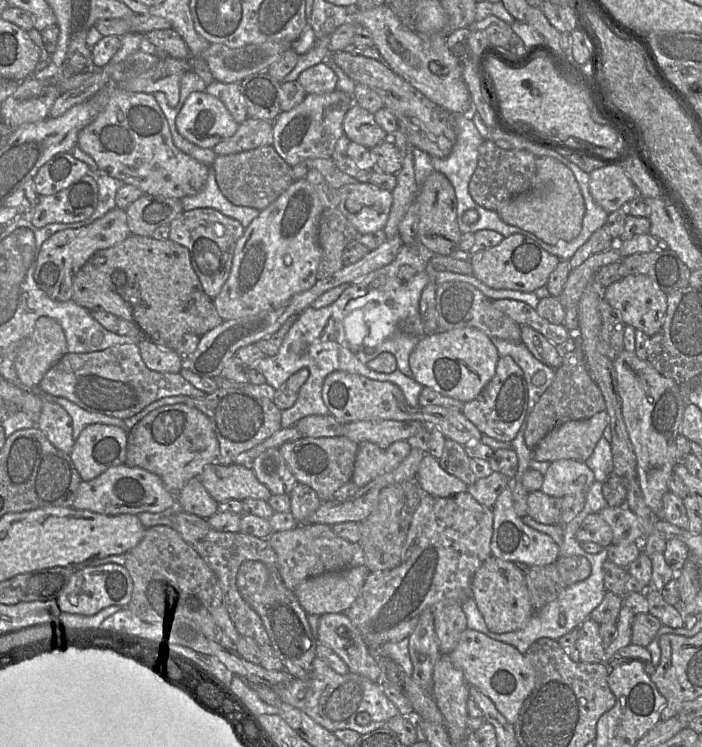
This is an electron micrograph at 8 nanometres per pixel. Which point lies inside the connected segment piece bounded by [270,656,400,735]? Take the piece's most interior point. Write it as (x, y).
(333, 700)

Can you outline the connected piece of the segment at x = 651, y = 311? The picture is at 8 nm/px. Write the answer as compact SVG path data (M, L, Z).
M637 274L622 277L604 289L603 299L617 311L627 326L641 330L649 337L655 335L663 325L667 311L667 294L646 275Z

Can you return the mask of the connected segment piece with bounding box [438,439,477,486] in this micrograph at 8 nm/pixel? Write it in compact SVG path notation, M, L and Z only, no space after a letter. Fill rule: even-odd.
M446 439L440 466L447 473L462 480L467 486L473 484L477 478L470 468L470 458L465 447L454 440Z

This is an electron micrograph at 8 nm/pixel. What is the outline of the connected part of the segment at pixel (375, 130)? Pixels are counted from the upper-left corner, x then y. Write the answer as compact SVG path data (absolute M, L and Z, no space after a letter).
M353 103L343 120L343 132L351 142L372 149L389 136L376 123L374 115Z

